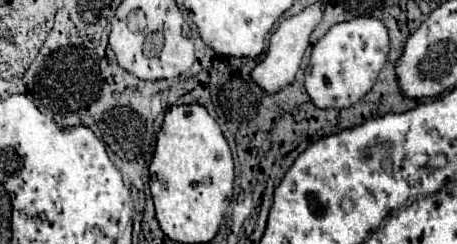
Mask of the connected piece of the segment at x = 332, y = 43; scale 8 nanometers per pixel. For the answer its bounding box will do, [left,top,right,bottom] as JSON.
[306,18,388,108]

